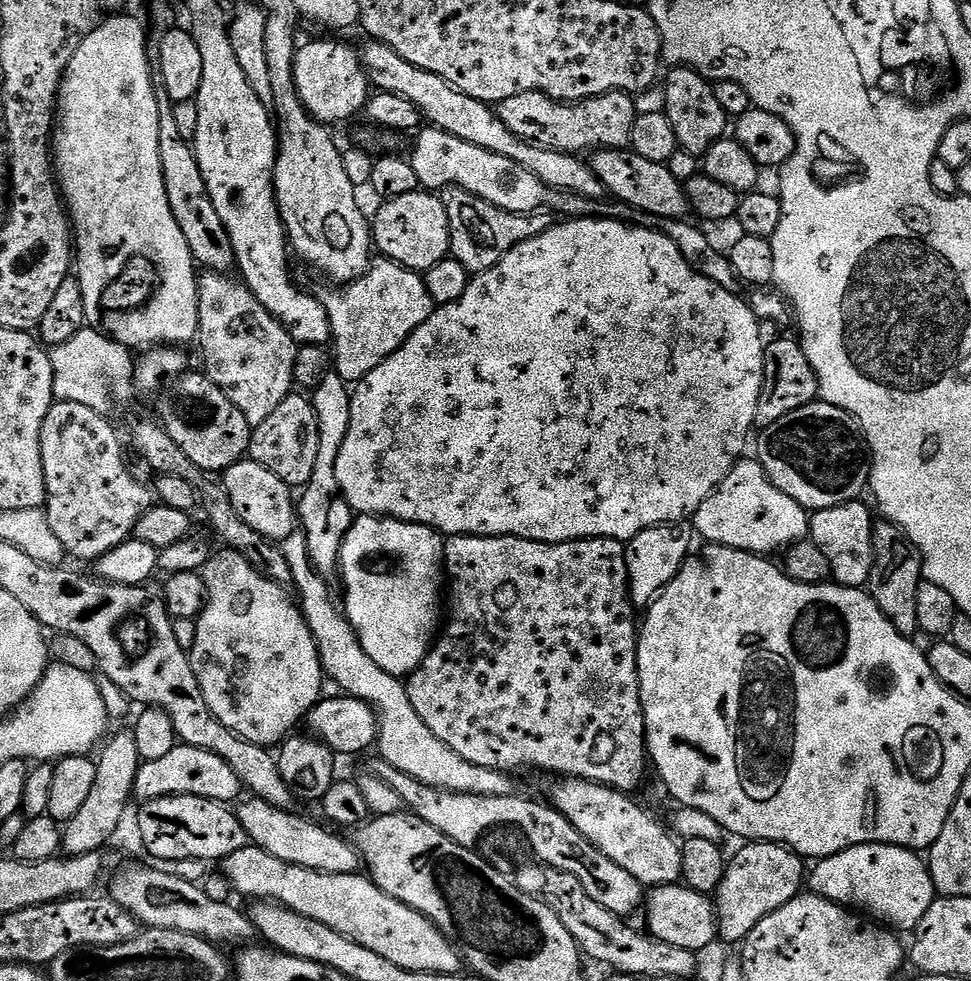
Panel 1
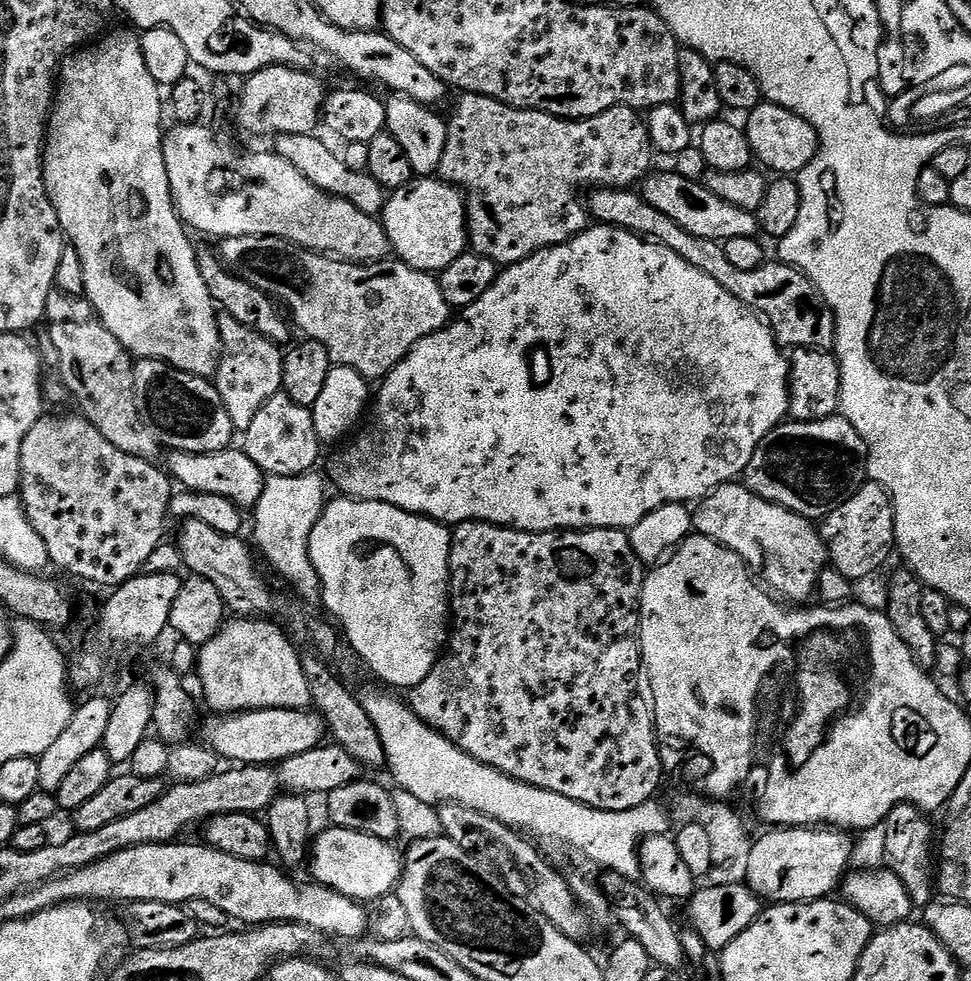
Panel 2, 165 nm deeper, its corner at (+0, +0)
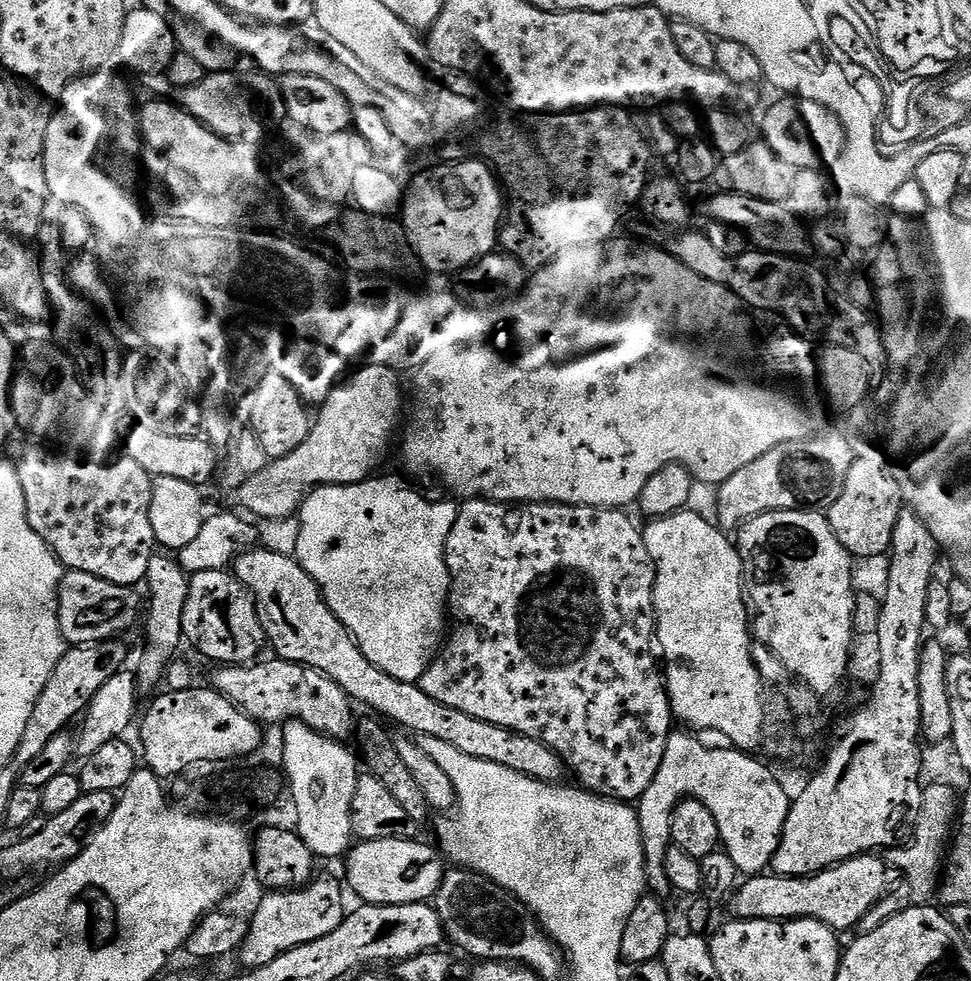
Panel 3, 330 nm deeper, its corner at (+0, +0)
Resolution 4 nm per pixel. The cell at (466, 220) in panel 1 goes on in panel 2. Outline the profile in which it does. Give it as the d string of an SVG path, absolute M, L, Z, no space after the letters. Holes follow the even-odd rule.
M470 92L459 97L456 109L452 112L452 120L447 121L446 150L442 150L442 162L438 169L439 179L448 184L454 184L466 193L468 209L468 242L471 251L490 258L498 266L517 264L530 258L535 252L544 248L553 248L572 240L578 233L584 231L590 224L590 213L586 207L585 197L580 197L580 191L591 189L593 186L611 186L613 188L632 188L639 185L644 177L653 171L652 156L654 149L648 133L645 117L635 108L618 107L606 110L597 116L585 120L564 120L561 116L552 116L549 112L537 112L535 108L516 108L513 104L503 104L489 96L480 96Z

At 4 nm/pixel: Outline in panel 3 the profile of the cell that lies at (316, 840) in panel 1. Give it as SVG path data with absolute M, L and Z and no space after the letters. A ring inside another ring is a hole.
M419 839L410 840L362 840L353 843L347 857L348 884L347 887L357 892L365 904L422 904L431 901L446 871L444 856L430 843L419 844Z

